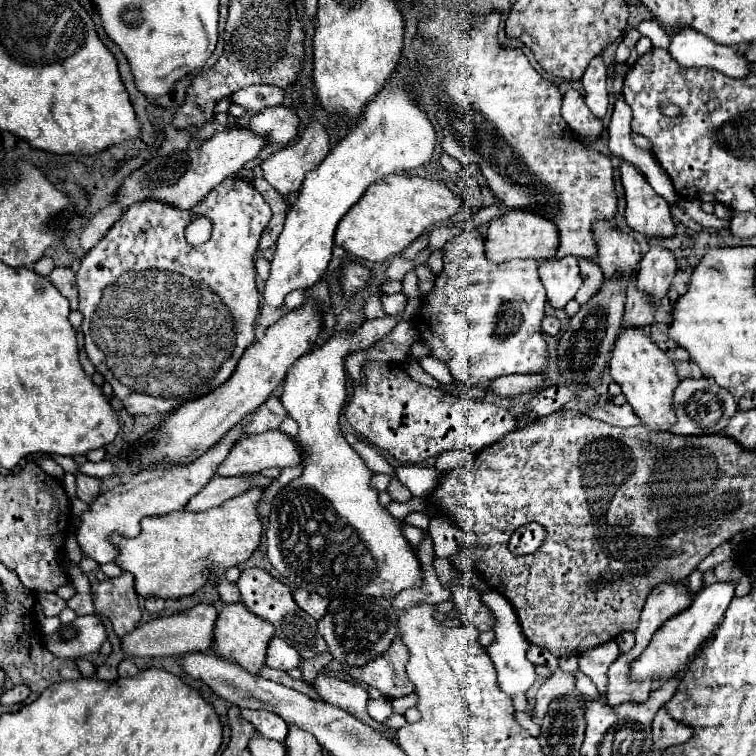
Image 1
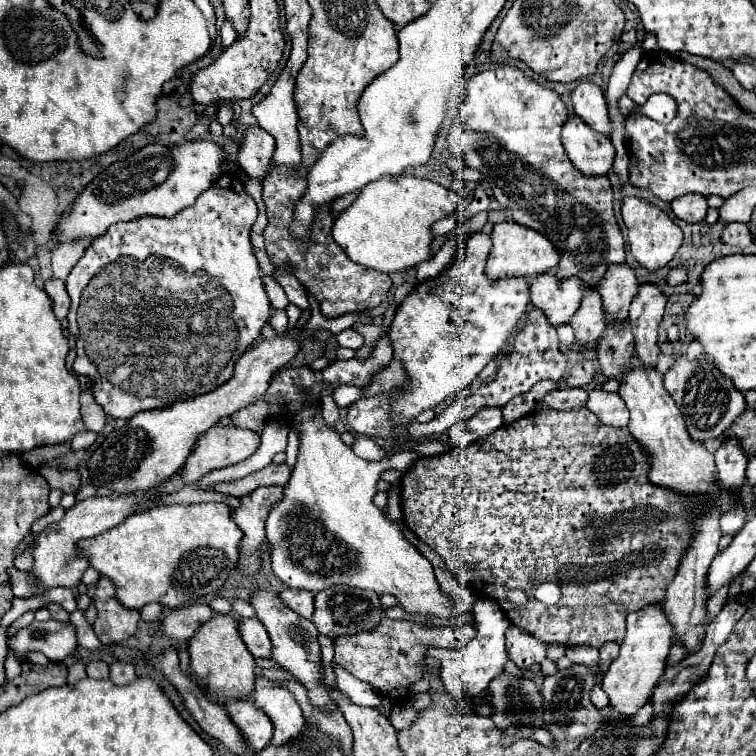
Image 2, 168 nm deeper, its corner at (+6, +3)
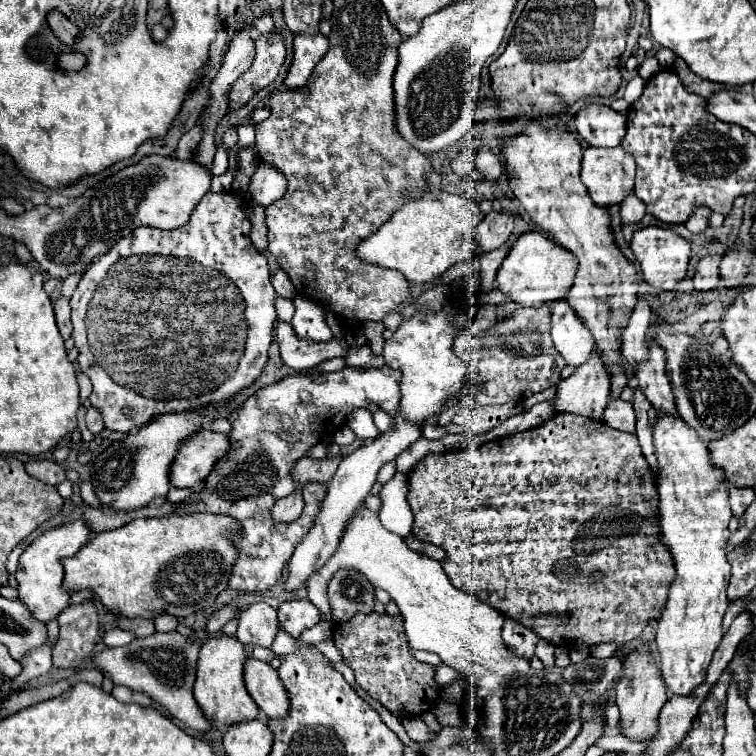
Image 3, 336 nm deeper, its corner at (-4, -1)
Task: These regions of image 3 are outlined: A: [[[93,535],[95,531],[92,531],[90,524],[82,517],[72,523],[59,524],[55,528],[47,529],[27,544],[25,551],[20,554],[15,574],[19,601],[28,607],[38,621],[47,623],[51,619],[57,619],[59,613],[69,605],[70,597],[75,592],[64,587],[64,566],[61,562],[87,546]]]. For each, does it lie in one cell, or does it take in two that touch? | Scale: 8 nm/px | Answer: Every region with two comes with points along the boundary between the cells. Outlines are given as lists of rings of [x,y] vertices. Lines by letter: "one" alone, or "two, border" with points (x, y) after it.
A: one

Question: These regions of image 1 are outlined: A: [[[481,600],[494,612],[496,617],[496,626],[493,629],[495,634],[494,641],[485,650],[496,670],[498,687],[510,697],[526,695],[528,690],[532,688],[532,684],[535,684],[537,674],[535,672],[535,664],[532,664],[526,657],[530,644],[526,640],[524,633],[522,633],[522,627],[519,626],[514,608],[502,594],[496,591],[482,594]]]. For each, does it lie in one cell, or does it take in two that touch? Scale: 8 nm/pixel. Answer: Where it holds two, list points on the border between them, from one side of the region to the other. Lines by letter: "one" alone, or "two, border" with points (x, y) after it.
A: one

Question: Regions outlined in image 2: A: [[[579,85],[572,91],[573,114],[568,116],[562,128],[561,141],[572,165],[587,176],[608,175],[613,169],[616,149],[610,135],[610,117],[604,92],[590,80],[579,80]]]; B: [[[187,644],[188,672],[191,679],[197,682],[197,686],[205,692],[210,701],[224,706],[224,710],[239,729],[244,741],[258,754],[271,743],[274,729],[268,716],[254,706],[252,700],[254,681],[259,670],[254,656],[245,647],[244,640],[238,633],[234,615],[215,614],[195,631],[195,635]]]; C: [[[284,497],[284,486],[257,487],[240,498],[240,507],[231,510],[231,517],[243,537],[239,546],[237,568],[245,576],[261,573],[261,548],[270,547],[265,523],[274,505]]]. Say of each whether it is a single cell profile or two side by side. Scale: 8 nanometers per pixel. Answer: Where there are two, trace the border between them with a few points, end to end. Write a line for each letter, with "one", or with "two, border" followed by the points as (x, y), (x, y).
A: two, border (573, 114), (594, 131), (598, 131), (609, 138)
B: two, border (251, 699), (232, 699), (224, 706)
C: one

